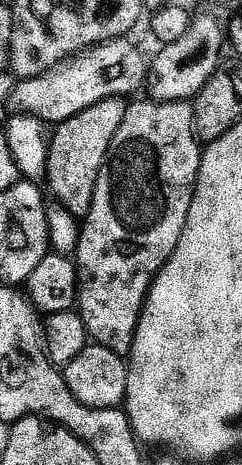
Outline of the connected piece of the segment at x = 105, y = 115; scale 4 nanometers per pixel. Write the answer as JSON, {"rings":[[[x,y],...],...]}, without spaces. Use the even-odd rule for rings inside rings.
{"rings":[[[125,98],[105,99],[84,109],[84,113],[76,113],[76,117],[68,117],[68,121],[57,124],[49,136],[45,186],[50,186],[53,202],[79,221],[85,220],[92,209],[100,169],[108,157],[112,137],[116,137],[116,129],[120,129],[120,121],[124,121],[127,106]]]}

